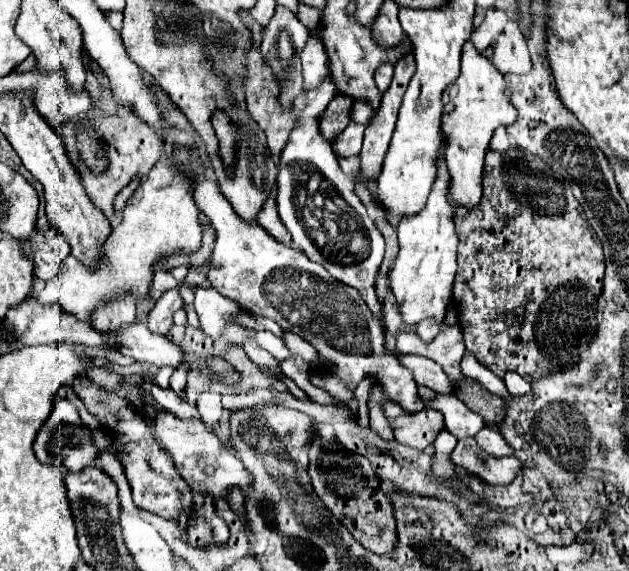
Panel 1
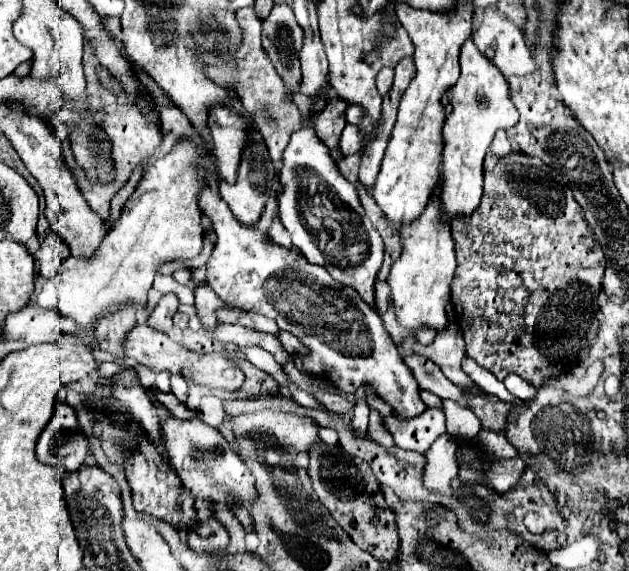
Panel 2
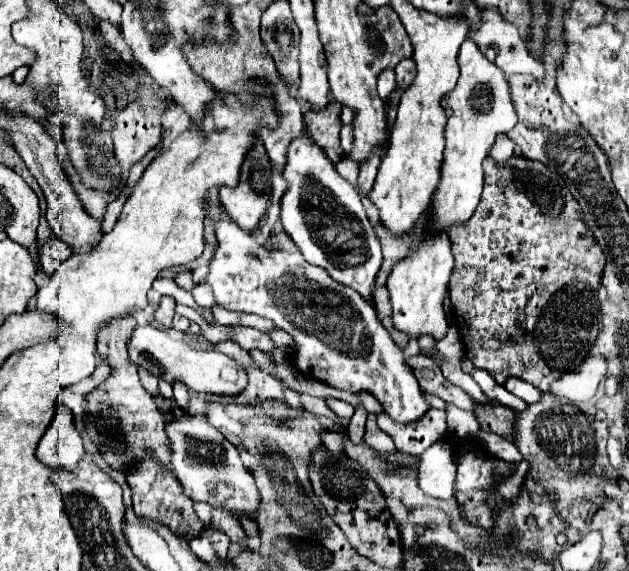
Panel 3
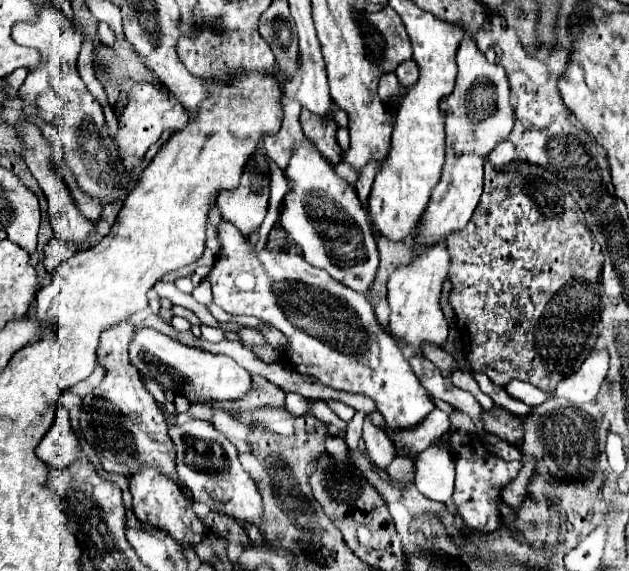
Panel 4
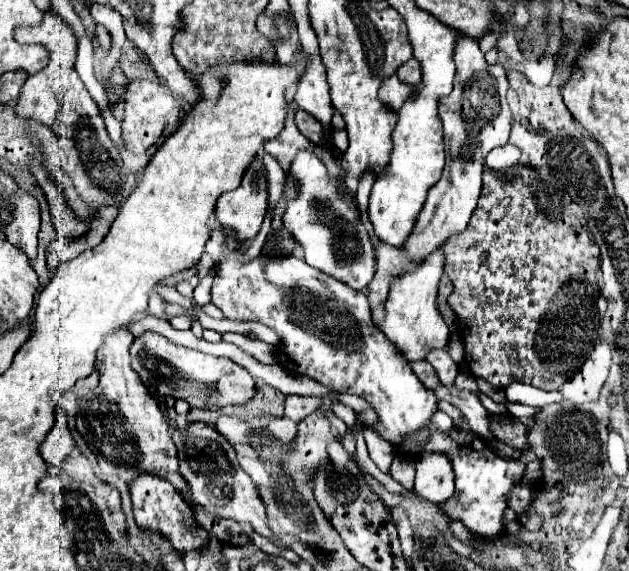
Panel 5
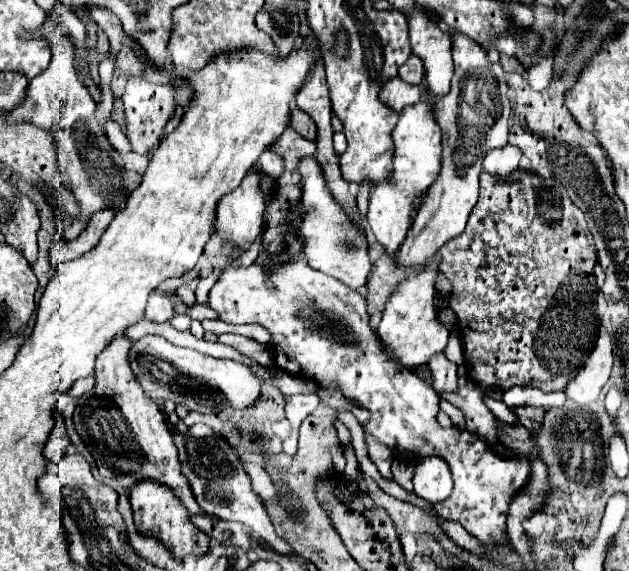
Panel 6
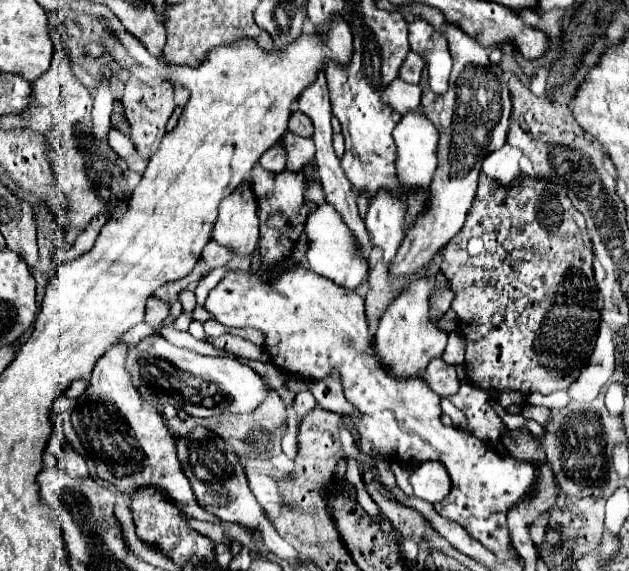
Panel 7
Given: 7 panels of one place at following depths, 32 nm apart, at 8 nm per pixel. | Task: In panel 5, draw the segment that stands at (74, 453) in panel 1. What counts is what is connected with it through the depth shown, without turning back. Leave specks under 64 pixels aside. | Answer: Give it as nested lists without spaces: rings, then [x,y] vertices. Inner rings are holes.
[[[56,410],[54,428],[50,430],[44,444],[40,446],[40,456],[48,464],[56,466],[56,464],[62,464],[70,456],[72,448],[74,448],[74,440],[68,430],[68,424],[66,424],[66,414],[62,410]]]

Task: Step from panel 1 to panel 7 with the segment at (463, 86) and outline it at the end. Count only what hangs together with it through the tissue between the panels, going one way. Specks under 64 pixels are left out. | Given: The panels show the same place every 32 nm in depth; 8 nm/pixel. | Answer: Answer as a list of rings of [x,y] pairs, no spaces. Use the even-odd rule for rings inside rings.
[[[446,22],[442,34],[448,40],[448,50],[454,60],[448,90],[442,94],[442,112],[434,112],[430,108],[430,100],[424,102],[424,116],[436,126],[440,136],[438,168],[430,184],[430,204],[418,218],[418,224],[406,232],[404,242],[400,244],[390,264],[392,278],[414,276],[416,272],[420,272],[424,266],[430,264],[434,254],[440,252],[446,242],[456,236],[456,232],[460,232],[478,186],[478,176],[484,158],[490,152],[502,148],[506,142],[506,130],[510,120],[510,96],[508,86],[498,80],[488,60],[488,50],[476,44],[476,40],[472,40],[456,24]]]

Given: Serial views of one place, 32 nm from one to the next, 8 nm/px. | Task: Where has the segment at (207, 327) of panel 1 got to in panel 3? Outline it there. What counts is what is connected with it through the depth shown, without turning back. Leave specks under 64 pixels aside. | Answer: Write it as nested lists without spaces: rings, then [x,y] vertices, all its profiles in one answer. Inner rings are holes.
[[[202,282],[202,284],[198,284],[194,290],[192,290],[192,294],[194,294],[194,299],[200,306],[204,306],[205,309],[210,310],[213,306],[216,305],[216,300],[214,298],[214,294],[211,288],[211,297],[210,292],[208,292],[208,284],[206,282]]]

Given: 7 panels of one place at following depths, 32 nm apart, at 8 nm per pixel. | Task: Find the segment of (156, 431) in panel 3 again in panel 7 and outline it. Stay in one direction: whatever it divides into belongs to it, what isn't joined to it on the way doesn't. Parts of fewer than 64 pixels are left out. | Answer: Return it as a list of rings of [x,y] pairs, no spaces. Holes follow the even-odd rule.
[[[116,342],[94,366],[86,390],[78,396],[76,408],[72,412],[72,426],[96,466],[100,480],[114,484],[124,494],[132,496],[136,490],[152,486],[162,490],[166,498],[180,508],[182,516],[188,520],[208,520],[216,524],[216,516],[206,512],[188,484],[180,462],[176,458],[176,440],[166,428],[166,420],[158,408],[142,400],[140,390],[132,384],[130,374],[124,370],[126,344]]]

